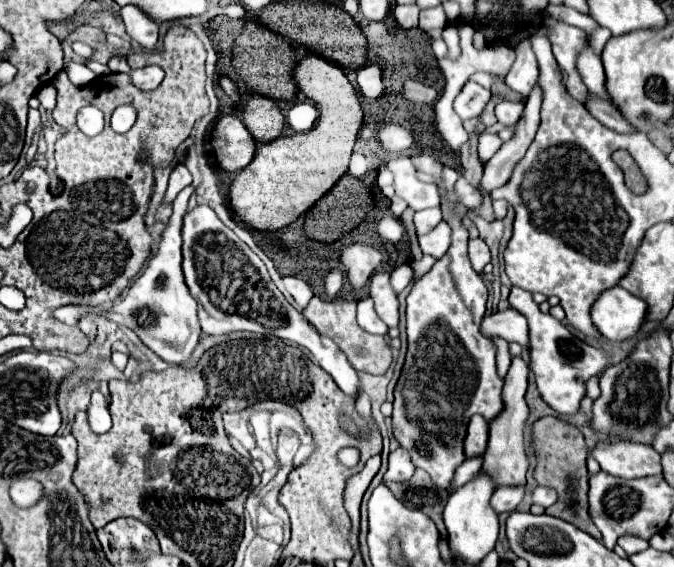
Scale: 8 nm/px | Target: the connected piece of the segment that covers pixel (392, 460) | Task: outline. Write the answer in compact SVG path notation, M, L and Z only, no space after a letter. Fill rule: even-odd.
M397 448L395 452L389 454L389 468L385 472L385 480L393 480L393 482L405 482L413 476L415 466L411 464L411 456L405 448Z

